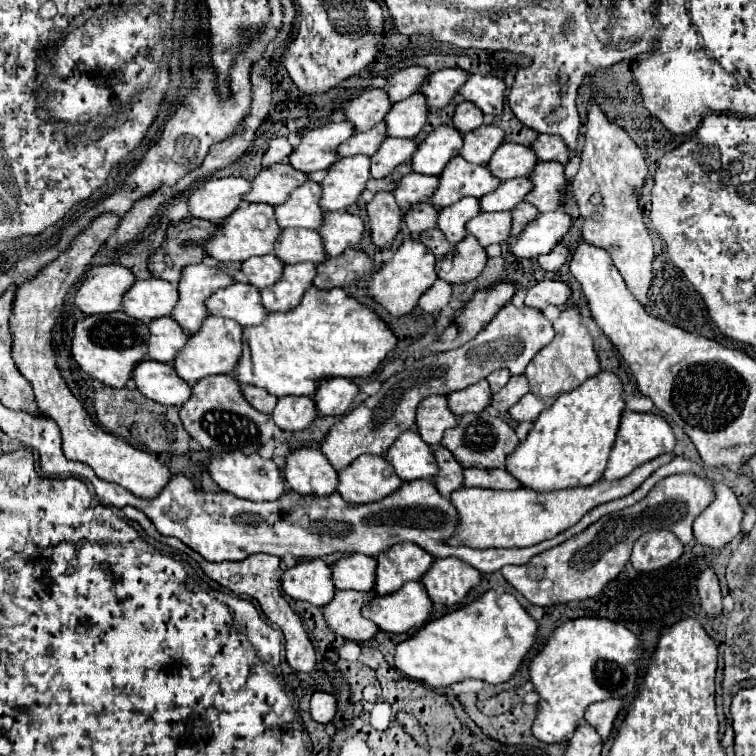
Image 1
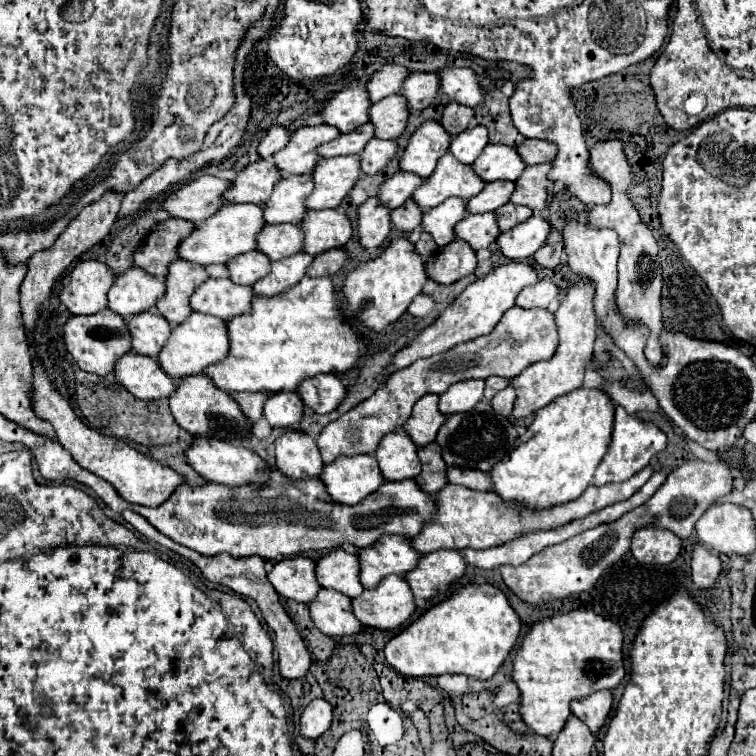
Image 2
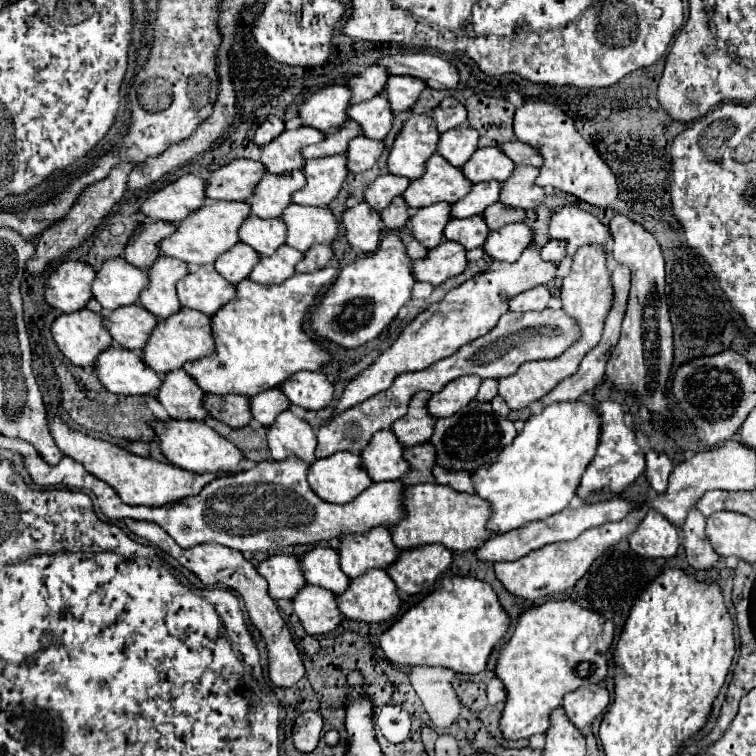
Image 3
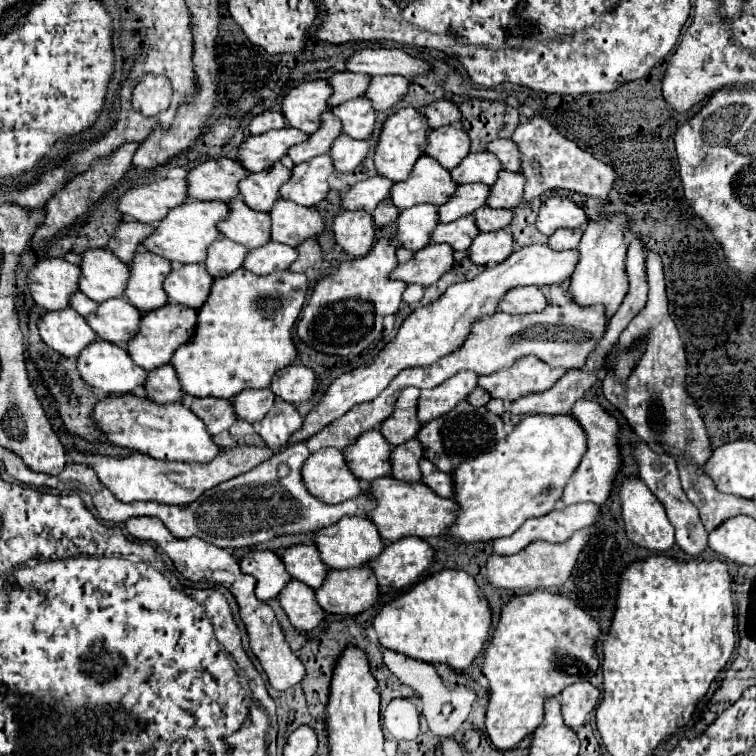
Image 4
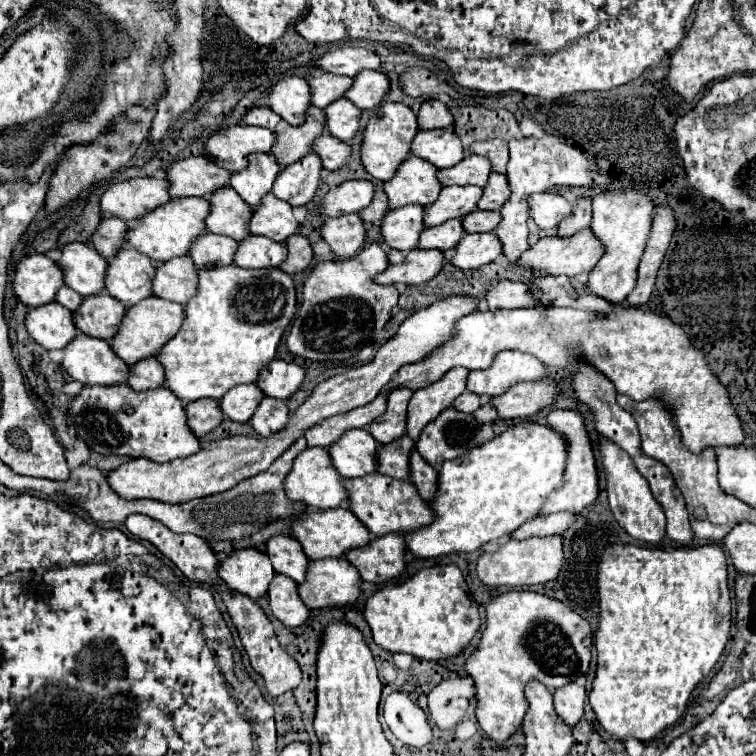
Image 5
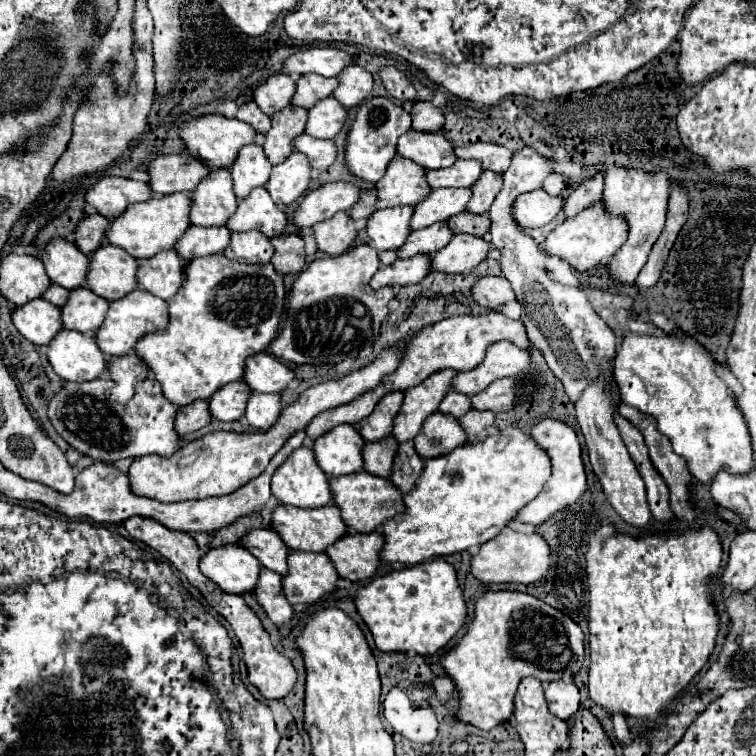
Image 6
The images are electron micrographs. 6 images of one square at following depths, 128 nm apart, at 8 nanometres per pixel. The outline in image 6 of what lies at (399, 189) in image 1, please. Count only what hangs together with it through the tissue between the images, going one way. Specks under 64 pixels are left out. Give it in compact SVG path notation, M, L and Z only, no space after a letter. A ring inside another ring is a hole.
M332 182L322 184L316 190L306 192L302 202L298 204L292 222L298 228L314 226L322 220L328 220L336 212L348 212L352 204L360 198L360 188L352 182Z

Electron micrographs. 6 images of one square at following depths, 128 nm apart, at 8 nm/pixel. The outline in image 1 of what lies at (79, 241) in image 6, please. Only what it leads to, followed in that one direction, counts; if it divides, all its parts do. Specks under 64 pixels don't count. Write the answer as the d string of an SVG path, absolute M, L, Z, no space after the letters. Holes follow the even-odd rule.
M184 218L176 224L170 224L166 230L162 246L148 258L150 274L156 278L162 278L162 280L168 280L170 284L178 284L182 268L186 268L190 264L200 264L204 260L206 254L204 254L202 246L208 238L214 236L214 232L218 230L216 226L218 224L210 224L208 220L198 220L198 218Z

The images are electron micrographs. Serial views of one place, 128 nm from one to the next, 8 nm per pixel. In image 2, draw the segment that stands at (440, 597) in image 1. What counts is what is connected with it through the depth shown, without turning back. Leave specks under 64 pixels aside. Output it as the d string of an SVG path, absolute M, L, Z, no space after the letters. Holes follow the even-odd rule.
M436 550L422 554L416 568L404 576L414 598L430 600L446 592L466 570L464 558L456 550Z

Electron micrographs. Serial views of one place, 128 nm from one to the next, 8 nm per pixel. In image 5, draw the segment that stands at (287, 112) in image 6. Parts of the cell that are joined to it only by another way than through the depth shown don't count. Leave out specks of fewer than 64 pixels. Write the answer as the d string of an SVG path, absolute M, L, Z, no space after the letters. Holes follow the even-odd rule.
M310 106L304 124L288 126L284 132L276 134L276 144L272 146L272 154L280 166L288 166L294 160L300 160L310 152L310 146L316 136L324 134L324 110Z

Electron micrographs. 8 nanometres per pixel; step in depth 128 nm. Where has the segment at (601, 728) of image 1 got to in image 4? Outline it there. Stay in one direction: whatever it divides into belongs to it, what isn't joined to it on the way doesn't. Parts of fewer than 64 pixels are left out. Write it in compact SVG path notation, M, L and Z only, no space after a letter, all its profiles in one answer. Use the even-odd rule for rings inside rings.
M576 682L564 688L564 692L560 692L564 722L572 730L578 730L586 722L588 714L596 708L598 700L600 700L600 690L590 682Z

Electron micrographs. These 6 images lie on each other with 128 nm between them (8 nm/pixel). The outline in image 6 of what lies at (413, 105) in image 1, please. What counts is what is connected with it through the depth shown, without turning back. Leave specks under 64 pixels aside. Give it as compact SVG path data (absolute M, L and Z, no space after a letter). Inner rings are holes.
M328 96L324 100L318 100L308 110L308 122L304 132L314 138L334 138L344 128L346 118L346 108L332 96Z

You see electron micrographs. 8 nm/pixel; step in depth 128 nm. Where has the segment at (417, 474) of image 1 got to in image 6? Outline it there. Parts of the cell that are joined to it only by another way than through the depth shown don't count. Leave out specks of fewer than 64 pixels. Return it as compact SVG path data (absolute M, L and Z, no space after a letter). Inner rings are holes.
M340 424L312 442L316 464L328 476L344 476L362 470L364 438L350 424Z

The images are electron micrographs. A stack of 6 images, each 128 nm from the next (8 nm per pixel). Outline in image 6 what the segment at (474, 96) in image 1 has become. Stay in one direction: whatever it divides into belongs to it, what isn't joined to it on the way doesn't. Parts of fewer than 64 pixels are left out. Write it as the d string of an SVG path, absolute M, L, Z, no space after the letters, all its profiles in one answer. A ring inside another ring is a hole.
M310 48L288 56L282 64L282 74L320 74L338 76L346 66L354 64L352 56L338 48Z

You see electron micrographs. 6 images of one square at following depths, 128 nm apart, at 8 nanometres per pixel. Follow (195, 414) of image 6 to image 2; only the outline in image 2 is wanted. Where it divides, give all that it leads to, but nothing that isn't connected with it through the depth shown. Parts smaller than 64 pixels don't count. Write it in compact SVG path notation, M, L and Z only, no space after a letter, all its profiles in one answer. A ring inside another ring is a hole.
M232 392L230 394L236 404L240 406L240 410L244 412L244 416L252 422L258 422L262 418L262 406L266 402L266 394L260 394L260 392Z

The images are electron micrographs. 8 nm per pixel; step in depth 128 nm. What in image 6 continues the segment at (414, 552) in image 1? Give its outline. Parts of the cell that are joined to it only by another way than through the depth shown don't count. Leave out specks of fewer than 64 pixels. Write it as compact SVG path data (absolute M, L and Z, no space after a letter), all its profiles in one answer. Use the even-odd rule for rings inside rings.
M280 504L272 510L272 528L290 550L304 550L304 552L324 552L328 546L332 546L348 532L344 520L340 520L340 510L336 504L326 504L310 510L290 504Z

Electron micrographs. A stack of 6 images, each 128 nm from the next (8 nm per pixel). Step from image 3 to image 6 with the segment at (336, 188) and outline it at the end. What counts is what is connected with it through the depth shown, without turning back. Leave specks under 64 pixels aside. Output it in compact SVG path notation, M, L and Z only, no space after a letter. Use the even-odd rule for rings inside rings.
M292 152L282 164L272 168L268 184L264 186L272 200L278 204L296 202L308 188L310 182L310 166L308 158L300 152Z

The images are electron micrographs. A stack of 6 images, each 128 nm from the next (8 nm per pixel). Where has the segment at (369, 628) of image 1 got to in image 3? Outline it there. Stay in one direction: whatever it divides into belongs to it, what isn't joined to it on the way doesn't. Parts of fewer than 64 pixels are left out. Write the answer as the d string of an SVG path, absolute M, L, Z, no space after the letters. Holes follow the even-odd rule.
M306 584L292 598L292 604L304 630L312 636L332 632L342 620L342 614L334 602L334 594L320 586Z

